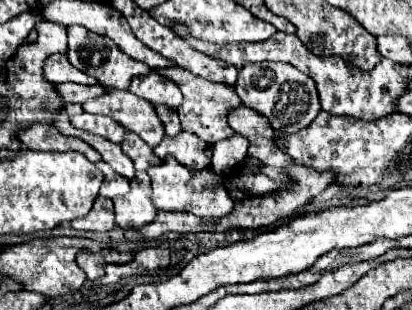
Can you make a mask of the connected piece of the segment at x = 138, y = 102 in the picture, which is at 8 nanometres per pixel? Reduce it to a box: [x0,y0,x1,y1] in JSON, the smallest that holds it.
[83,89,165,147]

